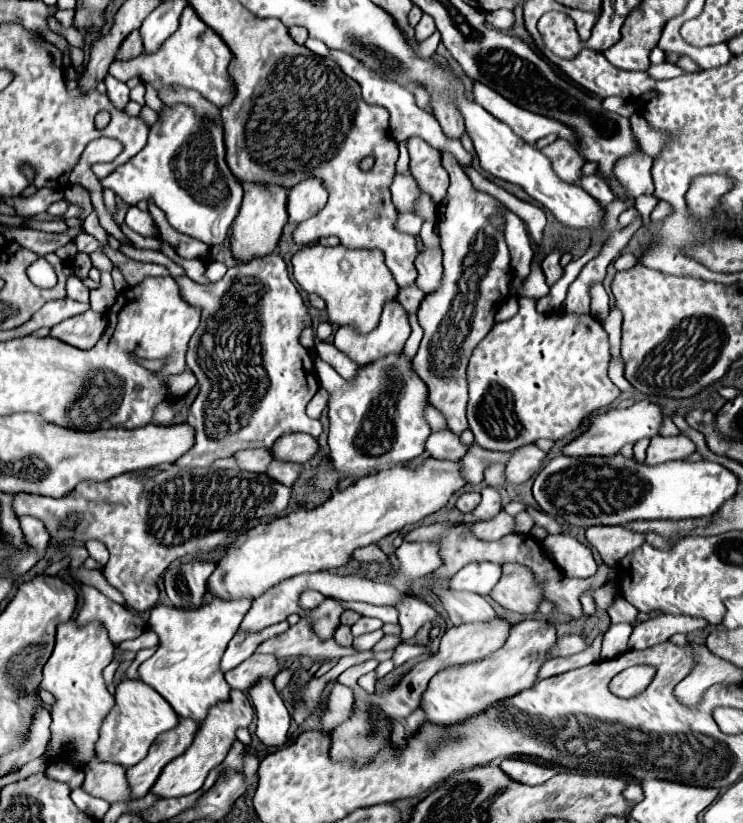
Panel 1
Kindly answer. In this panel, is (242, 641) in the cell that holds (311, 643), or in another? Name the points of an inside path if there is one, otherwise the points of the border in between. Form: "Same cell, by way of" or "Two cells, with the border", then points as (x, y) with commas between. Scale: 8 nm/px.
Two cells, with the border (256, 653), (257, 648), (263, 642), (265, 642), (265, 640), (282, 634), (284, 631), (286, 631), (286, 629), (288, 629), (289, 626)

